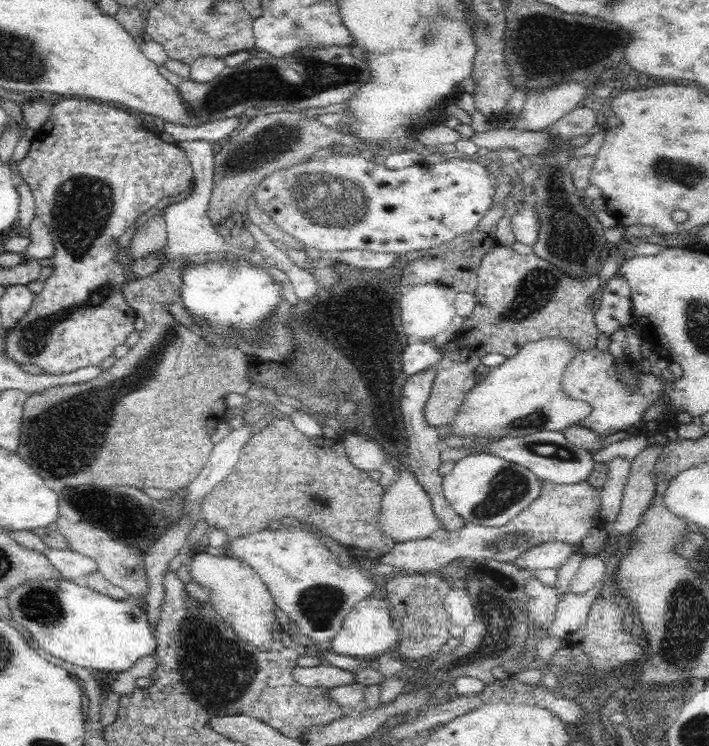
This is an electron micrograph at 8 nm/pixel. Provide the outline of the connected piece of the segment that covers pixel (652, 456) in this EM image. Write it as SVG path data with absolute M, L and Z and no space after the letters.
M664 445L646 447L631 462L630 477L624 488L621 510L616 520L603 527L613 539L619 535L632 534L641 523L643 514L656 496L655 481L651 478L655 463Z

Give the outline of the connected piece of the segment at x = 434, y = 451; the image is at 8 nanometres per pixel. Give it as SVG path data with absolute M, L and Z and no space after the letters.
M436 368L426 369L424 372L409 377L404 383L400 397L401 413L407 432L407 449L405 450L405 462L408 464L410 471L416 475L418 482L430 494L430 501L434 506L434 513L439 518L442 528L446 531L459 531L465 524L465 520L452 509L450 502L443 494L443 478L438 474L441 465L441 443L436 428L428 425L424 407L429 399L432 380Z

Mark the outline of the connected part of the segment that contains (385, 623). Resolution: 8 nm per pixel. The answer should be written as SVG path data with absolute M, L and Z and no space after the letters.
M368 597L362 599L345 616L342 630L330 641L328 648L336 654L363 658L392 649L399 642L400 632L394 628L390 616L390 604L386 598Z

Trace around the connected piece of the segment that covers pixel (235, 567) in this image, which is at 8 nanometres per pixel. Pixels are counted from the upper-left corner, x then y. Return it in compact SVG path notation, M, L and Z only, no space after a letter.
M200 552L195 553L191 560L191 580L209 590L209 600L214 610L217 610L226 622L232 624L238 636L245 638L260 650L266 650L272 642L270 632L276 628L274 620L277 606L264 581L252 567L240 559L228 559L221 554L212 556Z

